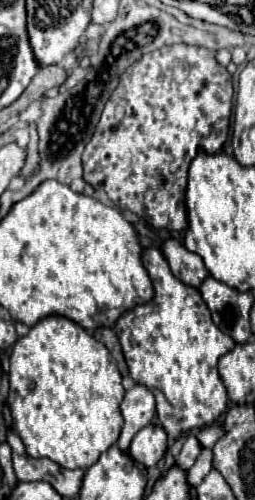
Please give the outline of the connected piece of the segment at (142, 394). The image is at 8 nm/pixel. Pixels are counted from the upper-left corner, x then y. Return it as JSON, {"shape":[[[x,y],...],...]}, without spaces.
{"shape":[[[134,385],[132,389],[126,391],[124,401],[120,405],[120,411],[122,411],[122,417],[124,417],[124,427],[122,427],[122,433],[120,433],[120,439],[118,439],[118,447],[126,453],[132,437],[142,427],[146,427],[156,413],[154,395],[146,387]]]}

